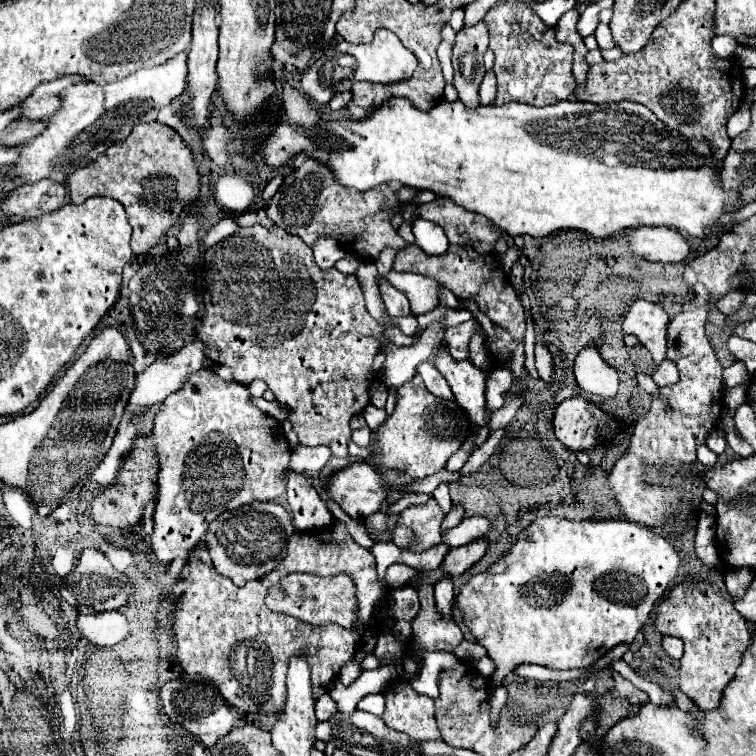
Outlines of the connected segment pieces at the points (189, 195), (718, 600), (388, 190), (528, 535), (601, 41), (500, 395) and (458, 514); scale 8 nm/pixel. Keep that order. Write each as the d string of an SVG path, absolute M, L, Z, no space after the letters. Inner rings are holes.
M158 122L134 126L126 140L110 144L110 148L90 166L80 166L74 170L66 184L74 204L82 204L94 196L110 196L122 202L130 226L134 228L134 254L144 254L154 244L158 244L162 234L178 222L182 208L200 194L200 180L190 148L184 144L180 134Z
M682 582L674 586L656 612L656 630L684 640L684 658L680 658L680 688L702 710L714 710L722 702L724 688L734 680L742 656L750 644L746 620L736 612L730 600L718 594L716 586Z
M308 156L300 168L292 170L284 178L280 190L272 198L272 204L268 206L268 216L286 232L300 236L308 246L312 246L318 236L328 234L356 258L376 262L384 248L402 250L408 246L408 242L404 242L390 224L392 216L400 208L396 194L402 186L404 184L398 182L386 182L372 190L358 192L338 184L338 180L334 180L334 172L330 172L326 164L316 164L316 160L310 160ZM384 206L390 210L384 210Z
M538 518L518 536L516 544L512 546L512 550L504 558L500 558L496 564L492 564L486 570L486 574L474 576L462 588L458 602L464 610L466 626L472 630L476 640L488 650L488 656L496 664L494 682L500 684L504 680L504 676L514 672L520 664L540 664L540 666L554 668L554 670L586 668L592 662L596 662L598 658L602 658L610 648L614 648L622 642L630 644L636 638L636 634L640 632L640 628L644 626L644 622L648 620L654 604L664 596L664 592L670 588L670 584L678 576L682 562L684 562L682 552L676 546L672 546L666 538L654 534L646 526L640 526L640 524L634 524L634 522L628 522L628 520L580 520L580 522L572 522L572 520L566 520L566 518Z
M600 24L600 26L596 28L594 36L596 36L598 46L600 46L602 50L606 50L606 48L610 50L610 48L614 48L614 46L616 46L616 44L614 44L614 40L612 40L610 28L608 28L608 26L604 26L604 24Z
M502 367L491 370L486 381L486 407L494 412L500 409L505 400L505 394L510 390L513 375L510 370Z
M454 506L452 510L450 510L450 514L446 514L446 518L444 518L441 525L441 534L444 534L448 528L452 528L452 526L456 526L456 524L460 524L460 520L462 520L462 516L464 516L464 510L460 508L460 506Z

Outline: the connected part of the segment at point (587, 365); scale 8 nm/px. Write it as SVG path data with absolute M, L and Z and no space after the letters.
M592 344L578 354L574 362L574 374L582 390L604 398L614 396L620 384L618 372L600 358L600 354Z

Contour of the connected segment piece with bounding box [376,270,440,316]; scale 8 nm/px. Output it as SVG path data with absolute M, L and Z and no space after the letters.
M390 270L386 276L376 276L378 284L382 284L382 280L390 282L394 288L398 288L412 304L414 314L426 314L430 310L434 310L438 306L438 282L422 276L422 274L414 274L414 272L394 272Z

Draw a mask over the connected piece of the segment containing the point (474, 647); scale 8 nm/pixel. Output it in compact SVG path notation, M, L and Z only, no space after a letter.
M464 640L456 650L454 650L454 654L458 656L458 658L482 658L482 656L486 656L486 650L484 648L480 648L480 644L476 644L476 642L468 642L468 640Z

